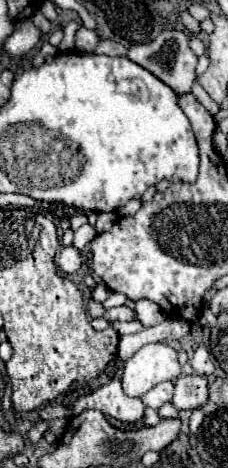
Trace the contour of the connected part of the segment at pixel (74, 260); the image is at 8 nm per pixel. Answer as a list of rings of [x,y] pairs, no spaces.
[[[62,247],[58,253],[58,267],[64,273],[78,273],[82,267],[82,257],[74,247]]]

